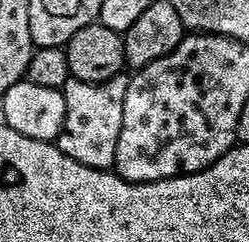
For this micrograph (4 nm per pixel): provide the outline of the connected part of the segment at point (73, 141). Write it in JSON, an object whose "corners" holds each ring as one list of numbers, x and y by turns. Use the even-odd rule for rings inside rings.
{"corners":[[125,72,102,82,88,82,72,76,67,79,63,87,67,112,55,144,71,156,71,160,79,160,79,164,96,170,108,170,113,166,119,128,123,128,123,96,127,96,129,79,130,75]]}

